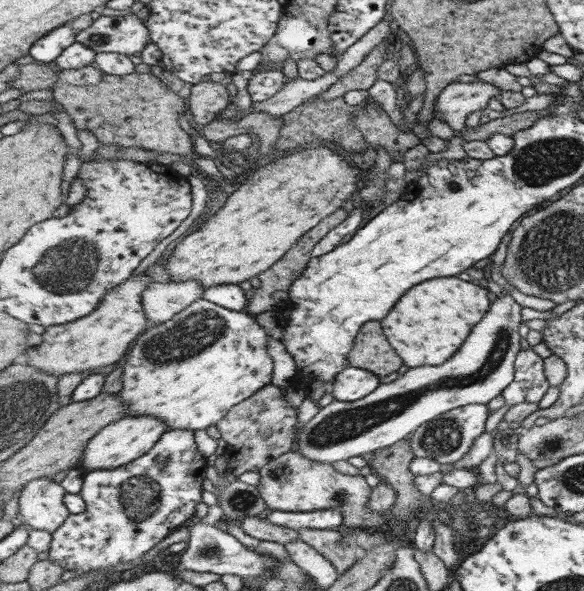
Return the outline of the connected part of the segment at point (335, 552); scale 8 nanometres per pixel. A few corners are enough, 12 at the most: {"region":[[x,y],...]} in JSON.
{"region":[[297,529],[337,567],[339,575],[362,554],[344,545],[342,529]]}

